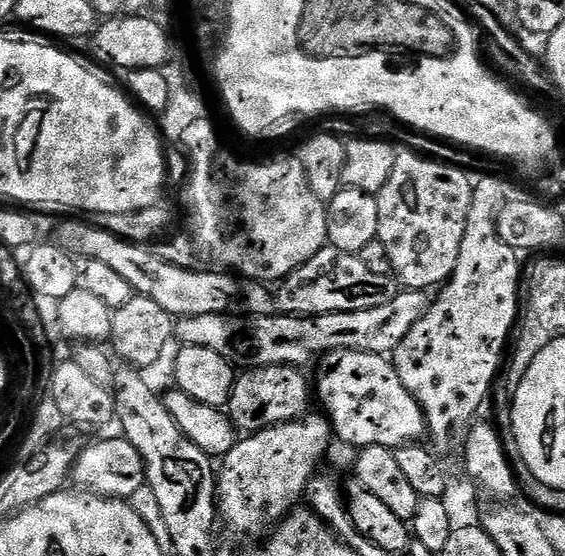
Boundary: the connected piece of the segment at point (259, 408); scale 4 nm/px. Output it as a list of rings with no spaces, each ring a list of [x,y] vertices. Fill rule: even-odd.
[[[265,366],[239,373],[228,403],[228,413],[235,427],[242,432],[257,432],[306,417],[312,410],[312,382],[302,374],[305,373],[296,366]]]

